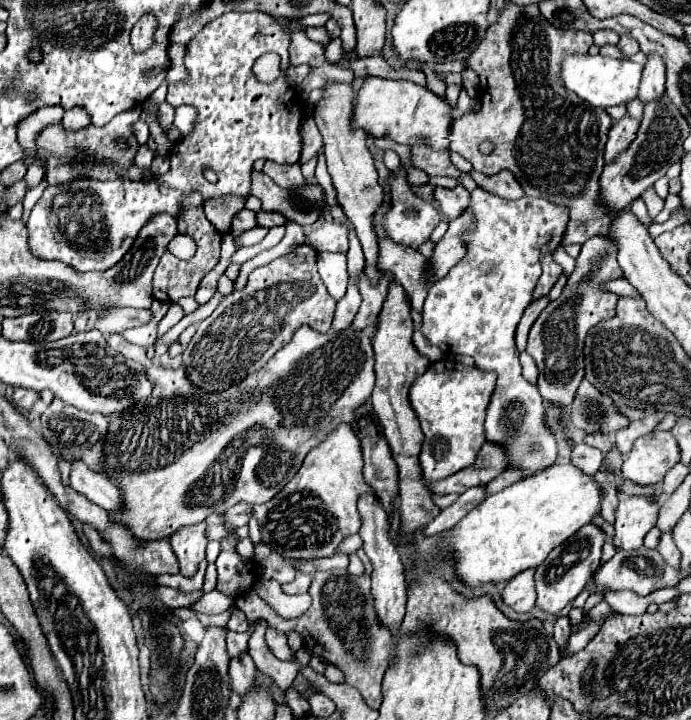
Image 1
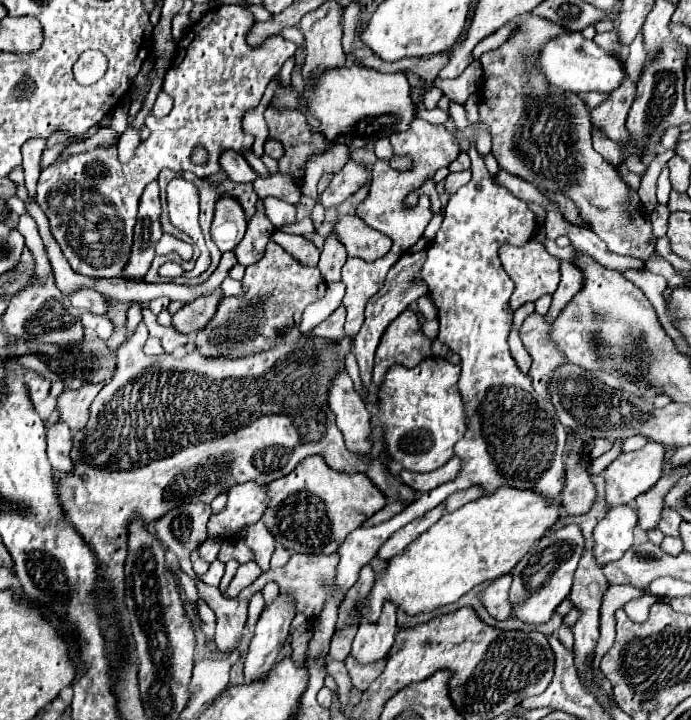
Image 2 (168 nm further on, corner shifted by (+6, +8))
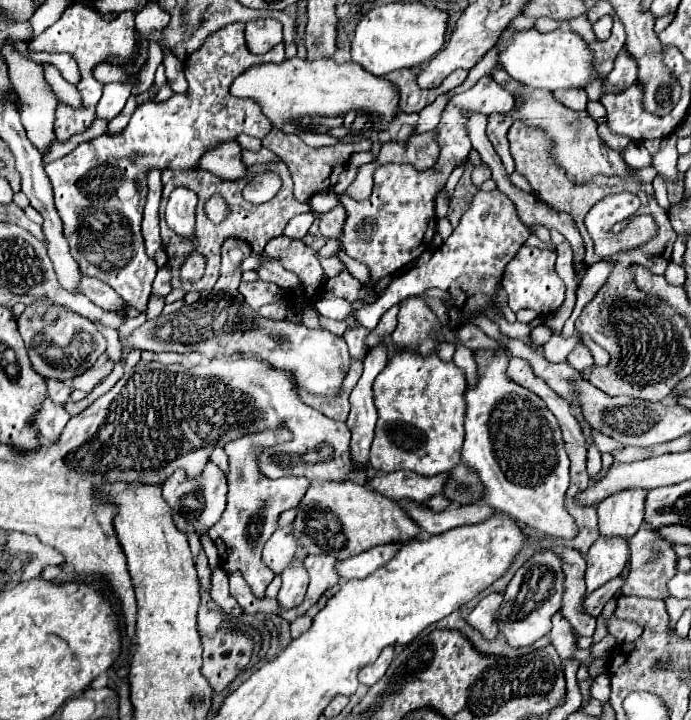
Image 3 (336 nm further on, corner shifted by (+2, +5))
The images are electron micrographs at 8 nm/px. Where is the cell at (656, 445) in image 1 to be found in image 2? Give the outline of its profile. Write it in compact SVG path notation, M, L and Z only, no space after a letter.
M649 440L643 448L621 454L605 470L605 502L609 508L631 504L639 494L645 494L663 472L665 450Z

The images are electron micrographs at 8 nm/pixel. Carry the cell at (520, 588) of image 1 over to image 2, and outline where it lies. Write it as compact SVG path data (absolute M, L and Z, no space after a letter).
M505 574L493 580L481 594L481 604L495 620L507 620L511 616L511 604L507 598L509 586L511 586L511 574Z

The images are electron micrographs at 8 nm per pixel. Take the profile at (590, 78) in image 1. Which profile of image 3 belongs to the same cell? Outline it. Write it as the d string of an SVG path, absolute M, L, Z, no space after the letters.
M559 27L551 33L539 33L535 29L527 29L521 33L511 33L509 29L501 35L501 55L499 65L519 83L533 89L569 89L569 87L587 87L597 79L595 57L589 49L587 41L579 37L569 27Z

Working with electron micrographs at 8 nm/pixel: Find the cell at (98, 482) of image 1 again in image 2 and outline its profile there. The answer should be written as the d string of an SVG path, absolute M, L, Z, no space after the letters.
M61 420L47 428L47 456L49 456L53 470L69 472L73 468L71 458L69 458L69 452L73 446L71 436L73 436L73 432Z

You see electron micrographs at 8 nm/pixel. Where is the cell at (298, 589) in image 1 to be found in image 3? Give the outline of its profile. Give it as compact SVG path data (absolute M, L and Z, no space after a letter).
M289 525L289 527L277 529L269 537L269 541L265 543L265 549L263 549L263 563L275 575L281 575L287 569L287 565L291 565L295 553L297 553L297 543L293 541L291 525Z

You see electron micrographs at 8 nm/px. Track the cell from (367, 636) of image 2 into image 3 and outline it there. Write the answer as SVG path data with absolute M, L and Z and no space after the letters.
M391 645L385 647L385 649L381 651L381 657L377 657L377 661L375 661L373 665L365 665L365 667L359 671L359 683L367 685L367 687L371 687L373 683L377 683L377 681L385 675L389 663L393 661L393 653L395 653L395 651L393 651Z

